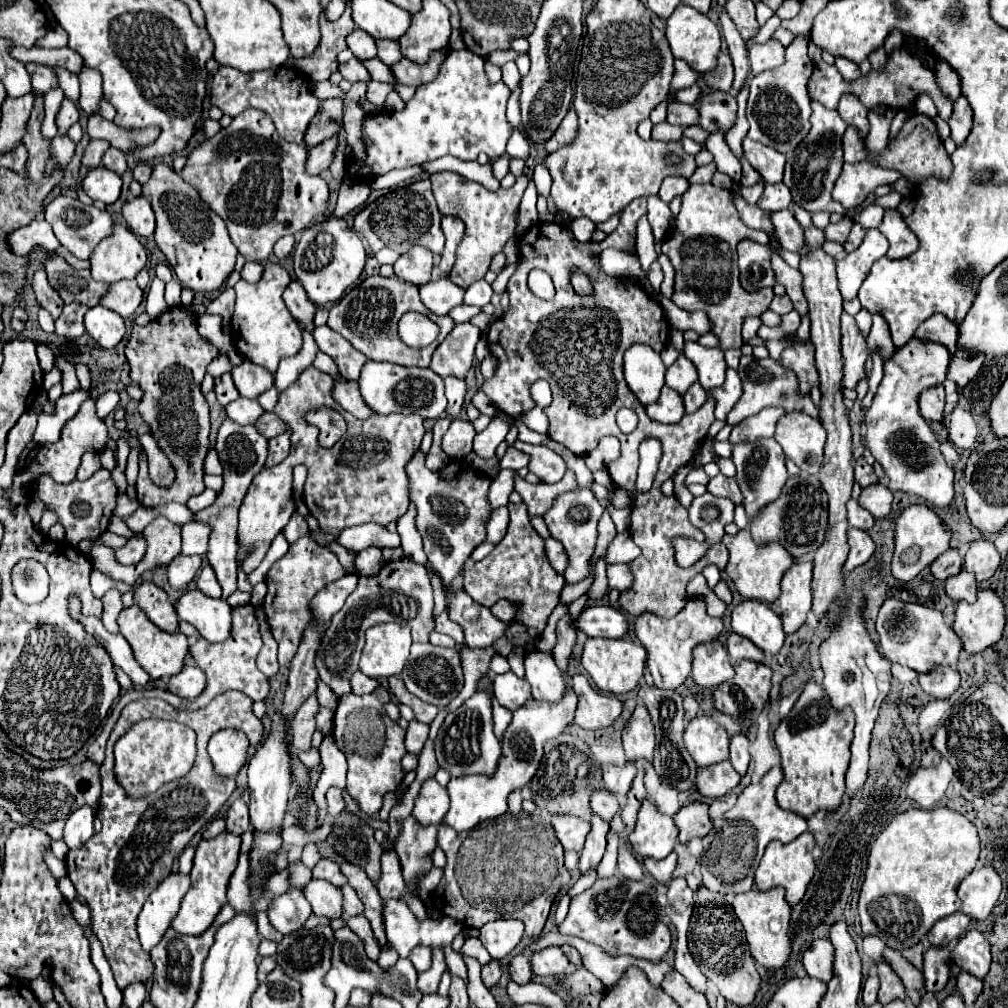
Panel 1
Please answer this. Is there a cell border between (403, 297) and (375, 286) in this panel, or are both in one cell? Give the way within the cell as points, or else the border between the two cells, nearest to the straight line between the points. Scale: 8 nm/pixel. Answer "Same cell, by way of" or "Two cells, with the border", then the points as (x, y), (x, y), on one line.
Same cell, by way of (390, 284)

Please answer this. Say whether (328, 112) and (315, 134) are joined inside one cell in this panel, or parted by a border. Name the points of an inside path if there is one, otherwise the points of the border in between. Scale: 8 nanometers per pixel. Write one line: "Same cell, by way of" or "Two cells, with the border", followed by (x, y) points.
Same cell, by way of (321, 125)

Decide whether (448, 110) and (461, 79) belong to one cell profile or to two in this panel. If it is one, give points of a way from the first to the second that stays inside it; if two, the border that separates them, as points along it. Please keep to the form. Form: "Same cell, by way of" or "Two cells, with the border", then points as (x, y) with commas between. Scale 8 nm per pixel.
Same cell, by way of (454, 94)

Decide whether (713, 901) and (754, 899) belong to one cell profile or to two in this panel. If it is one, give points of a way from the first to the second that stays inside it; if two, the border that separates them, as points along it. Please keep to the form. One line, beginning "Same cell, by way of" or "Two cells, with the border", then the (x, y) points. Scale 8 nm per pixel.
Two cells, with the border (731, 901), (733, 910), (745, 931), (751, 956), (756, 960), (756, 963)

